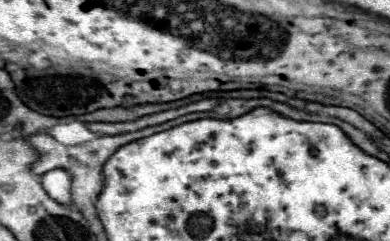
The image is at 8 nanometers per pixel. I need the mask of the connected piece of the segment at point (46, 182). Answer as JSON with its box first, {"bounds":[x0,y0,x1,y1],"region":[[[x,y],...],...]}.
{"bounds":[40,169,70,201],"region":[[[54,169],[50,173],[44,173],[40,177],[40,183],[46,189],[46,193],[54,201],[58,201],[58,189],[68,189],[70,187],[70,175],[64,169]]]}

